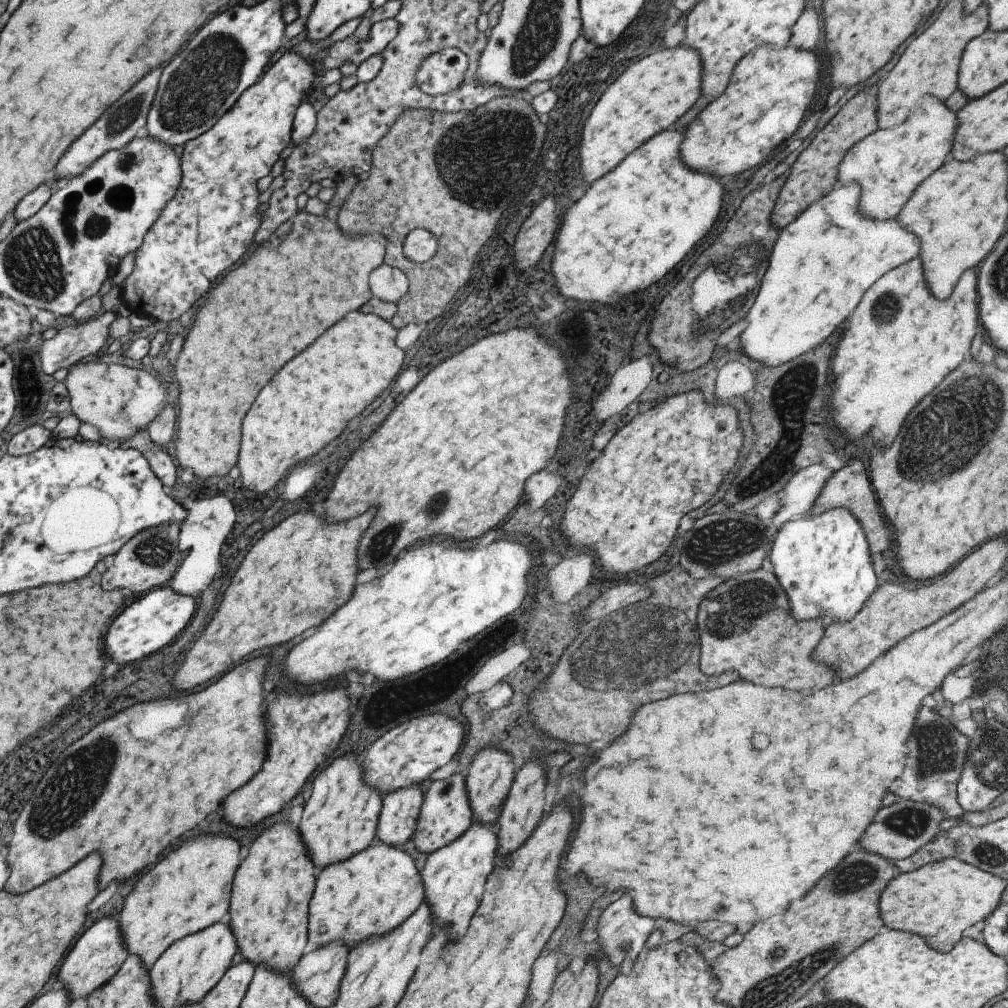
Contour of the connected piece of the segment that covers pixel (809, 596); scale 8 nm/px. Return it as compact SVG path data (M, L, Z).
M831 508L818 514L808 511L803 518L783 522L772 540L767 563L789 600L789 616L795 620L821 618L826 623L837 623L852 620L877 587L871 554L861 522L853 516L853 512L849 512L849 508Z

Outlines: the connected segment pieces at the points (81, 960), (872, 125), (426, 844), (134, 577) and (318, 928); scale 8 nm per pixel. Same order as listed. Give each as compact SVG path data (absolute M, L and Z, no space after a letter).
M103 916L95 926L91 926L73 946L69 952L69 960L65 960L59 971L58 984L65 989L71 989L72 1000L89 999L93 992L104 987L121 971L128 956L128 949L125 948L124 929L120 922L114 918Z
M875 86L865 88L863 92L849 98L839 108L835 116L811 138L807 148L797 156L797 160L793 162L785 175L787 180L785 180L782 190L778 192L777 200L773 210L771 210L771 224L775 228L780 230L793 222L805 208L808 208L815 200L819 200L821 196L825 196L837 186L837 172L839 172L841 158L847 154L853 144L879 130L875 106L877 106Z
M453 774L439 780L430 780L429 788L423 793L423 801L419 808L413 842L417 852L429 855L433 850L453 842L459 834L463 834L473 822L473 812L469 808L469 796L465 790L465 774Z
M165 524L163 528L150 528L133 536L124 550L117 552L117 556L110 558L108 571L102 580L102 586L109 590L122 590L127 594L143 594L156 587L168 583L173 574L179 570L185 553L180 553L178 545L178 524Z
M375 839L365 850L349 856L347 860L317 870L314 890L308 903L307 950L320 948L333 940L341 940L347 944L347 948L351 949L356 943L362 942L369 936L375 934L381 936L393 930L405 918L409 918L415 912L415 908L421 904L422 896L421 874L415 868L412 854Z

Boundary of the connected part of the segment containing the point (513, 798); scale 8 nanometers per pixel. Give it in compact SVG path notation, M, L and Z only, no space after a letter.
M547 759L529 760L523 766L518 766L514 771L514 780L509 788L505 803L502 805L499 816L497 816L497 856L505 858L507 854L515 852L519 848L519 844L525 842L525 838L533 832L533 828L539 824L541 816L543 816L543 788L545 788L545 768L543 762Z

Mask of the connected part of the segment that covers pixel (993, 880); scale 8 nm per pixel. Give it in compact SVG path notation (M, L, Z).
M945 858L911 872L899 873L897 878L893 878L879 896L879 917L887 929L915 934L935 952L949 952L965 935L967 929L974 925L981 925L997 908L1006 884L1005 879L979 870L957 858Z

